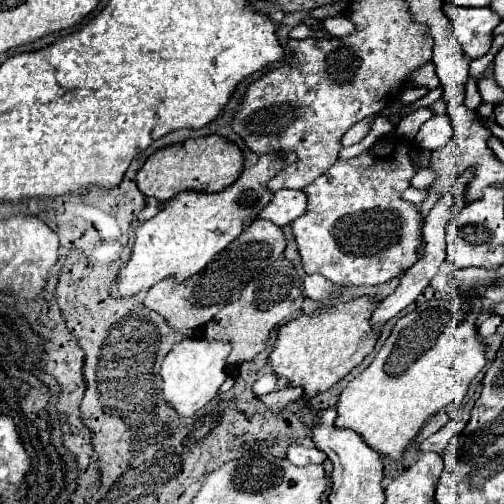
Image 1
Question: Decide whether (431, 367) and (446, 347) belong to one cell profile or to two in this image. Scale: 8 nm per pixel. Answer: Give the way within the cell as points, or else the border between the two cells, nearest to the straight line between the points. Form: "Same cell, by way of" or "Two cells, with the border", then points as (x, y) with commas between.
Same cell, by way of (429, 365)

